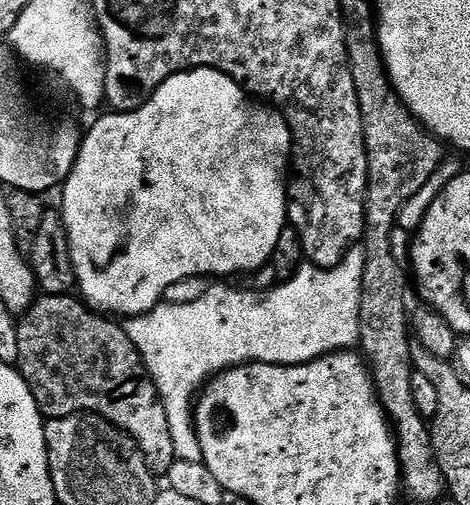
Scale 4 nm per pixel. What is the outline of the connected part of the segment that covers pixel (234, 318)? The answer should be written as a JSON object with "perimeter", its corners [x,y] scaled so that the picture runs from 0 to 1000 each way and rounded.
{"perimeter":[[[760,483],[711,531],[685,535],[679,527],[649,523],[581,574],[553,574],[543,582],[536,574],[500,574],[494,566],[451,562],[438,586],[430,586],[430,594],[413,594],[413,602],[362,602],[347,596],[319,618],[274,630],[262,640],[268,665],[277,665],[285,689],[294,689],[306,727],[328,752],[345,808],[353,808],[353,834],[362,840],[362,865],[370,871],[377,909],[434,913],[417,861],[413,798],[453,745],[498,725],[526,725],[530,717],[640,725],[698,701],[747,695],[764,679],[772,537],[774,491]]]}

